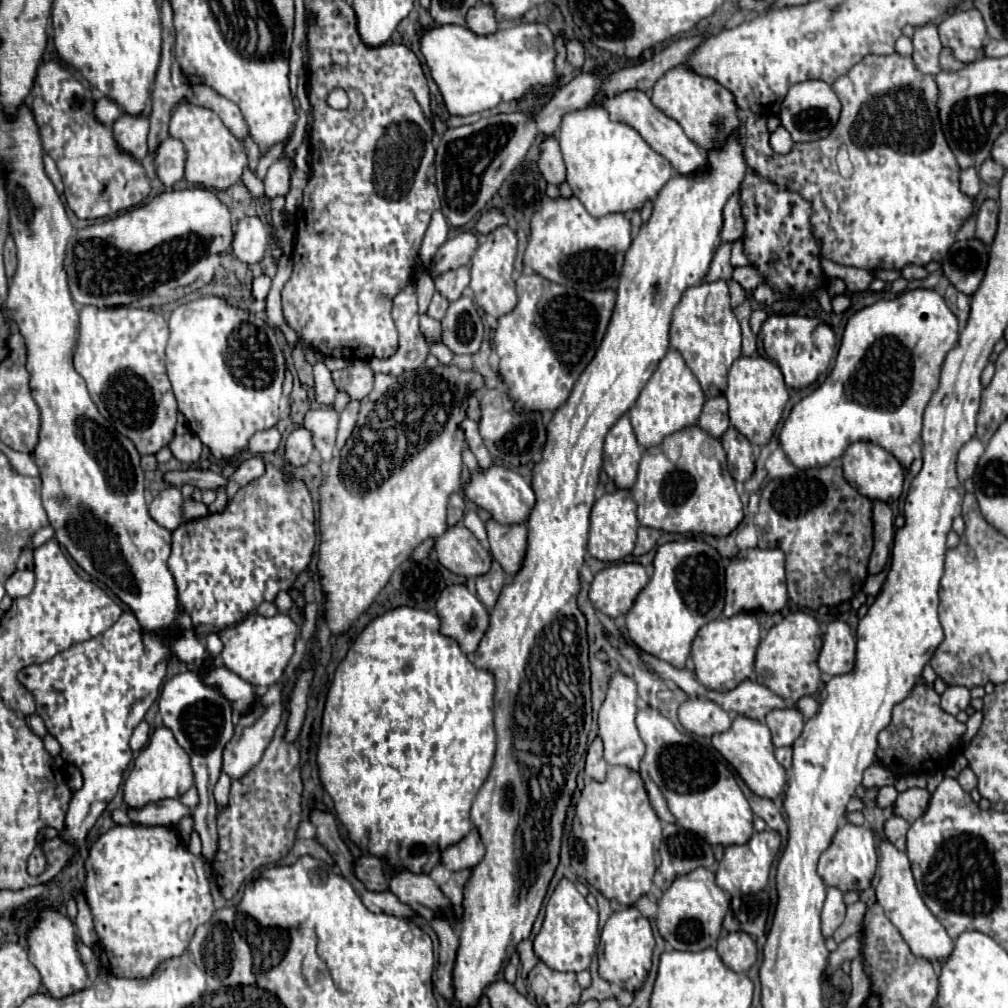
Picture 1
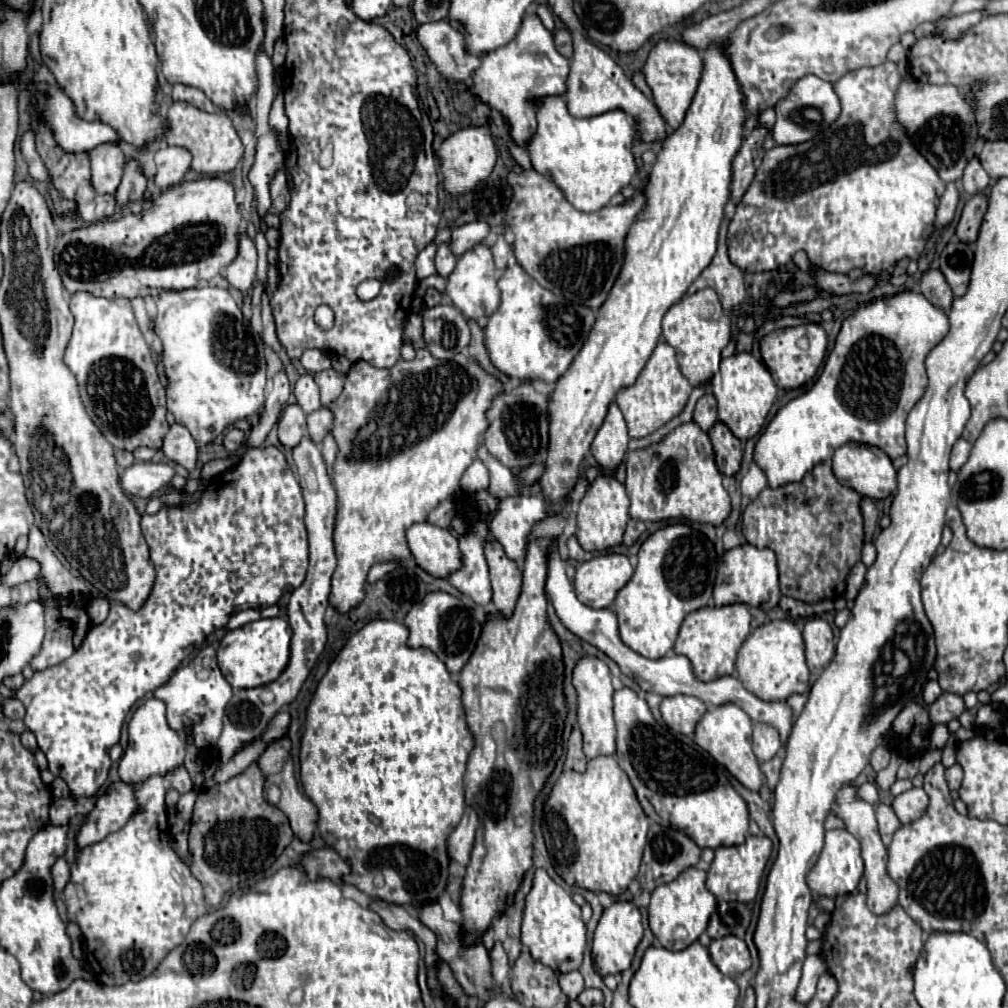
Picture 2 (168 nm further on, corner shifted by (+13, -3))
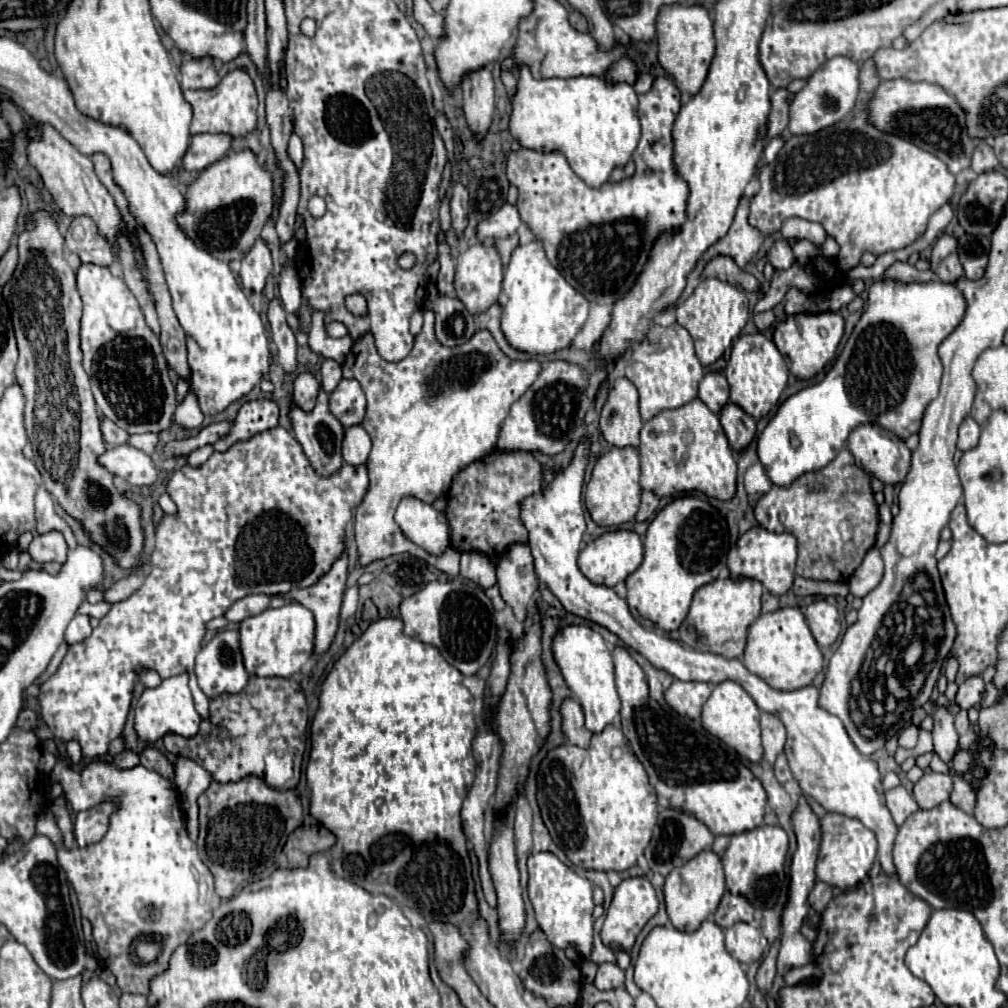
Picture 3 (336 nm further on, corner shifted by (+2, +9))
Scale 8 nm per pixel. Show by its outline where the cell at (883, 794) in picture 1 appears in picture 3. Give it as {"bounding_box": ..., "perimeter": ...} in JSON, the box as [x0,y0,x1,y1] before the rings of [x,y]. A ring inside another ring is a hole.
{"bounding_box":[898,726,918,748],"perimeter":[[[916,726],[906,728],[906,730],[898,736],[898,744],[900,744],[902,748],[914,748],[916,742],[918,742],[918,728],[916,728]]]}

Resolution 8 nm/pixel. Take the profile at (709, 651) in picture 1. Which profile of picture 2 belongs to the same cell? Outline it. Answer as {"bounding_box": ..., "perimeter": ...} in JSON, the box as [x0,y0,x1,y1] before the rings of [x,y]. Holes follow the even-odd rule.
{"bounding_box":[675,604,751,680],"perimeter":[[[731,604],[721,608],[701,608],[699,612],[691,612],[687,620],[683,620],[677,642],[675,654],[687,656],[693,664],[693,672],[699,680],[717,680],[719,676],[731,676],[735,672],[735,658],[737,650],[745,642],[751,632],[751,616],[745,604]]]}

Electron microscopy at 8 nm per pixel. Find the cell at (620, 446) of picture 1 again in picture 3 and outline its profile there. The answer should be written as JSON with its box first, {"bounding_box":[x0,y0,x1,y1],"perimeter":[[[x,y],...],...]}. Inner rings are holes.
{"bounding_box":[600,378,640,446],"perimeter":[[[616,378],[600,414],[600,430],[612,446],[638,446],[640,444],[640,412],[638,390],[628,378]]]}

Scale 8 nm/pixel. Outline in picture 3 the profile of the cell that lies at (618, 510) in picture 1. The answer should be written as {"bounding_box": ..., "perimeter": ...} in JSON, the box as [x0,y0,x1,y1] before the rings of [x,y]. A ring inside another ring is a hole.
{"bounding_box":[586,446,640,526],"perimeter":[[[610,446],[608,452],[604,452],[590,476],[590,482],[586,486],[586,508],[592,516],[592,520],[600,526],[618,526],[624,522],[634,520],[638,506],[640,506],[640,454],[638,448],[626,446]]]}

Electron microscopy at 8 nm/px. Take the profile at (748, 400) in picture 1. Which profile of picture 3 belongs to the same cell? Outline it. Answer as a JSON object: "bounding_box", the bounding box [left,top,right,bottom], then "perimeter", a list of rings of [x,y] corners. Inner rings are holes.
{"bounding_box":[724,332,788,420],"perimeter":[[[762,332],[742,334],[734,342],[732,354],[726,362],[724,372],[726,372],[727,382],[730,384],[730,402],[738,404],[746,414],[754,416],[754,420],[760,420],[776,406],[776,402],[788,382],[788,368],[786,368],[782,354],[774,346],[774,342],[770,338],[766,338]]]}

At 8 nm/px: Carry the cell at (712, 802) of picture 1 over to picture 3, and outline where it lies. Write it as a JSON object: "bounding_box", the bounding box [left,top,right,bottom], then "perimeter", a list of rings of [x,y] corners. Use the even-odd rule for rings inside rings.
{"bounding_box":[612,646,766,836],"perimeter":[[[616,646],[612,650],[612,662],[614,662],[614,672],[616,672],[616,688],[618,696],[622,700],[622,732],[628,738],[634,754],[638,760],[644,764],[644,770],[650,776],[652,788],[668,800],[668,804],[676,810],[682,812],[696,812],[690,816],[696,816],[702,820],[714,836],[724,834],[724,836],[734,836],[746,830],[754,830],[764,824],[764,810],[766,810],[766,792],[764,786],[760,784],[758,778],[742,764],[740,756],[736,750],[726,746],[722,740],[716,736],[708,734],[698,720],[690,718],[680,718],[680,716],[670,716],[666,714],[656,700],[650,698],[648,694],[648,684],[646,684],[646,674],[642,668],[636,664],[636,660],[630,656],[630,652],[622,646]]]}

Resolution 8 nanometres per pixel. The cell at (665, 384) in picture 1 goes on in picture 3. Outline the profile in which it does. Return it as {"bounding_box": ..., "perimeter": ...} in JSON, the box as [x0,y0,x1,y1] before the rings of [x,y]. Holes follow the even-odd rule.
{"bounding_box":[626,324,704,420],"perimeter":[[[680,324],[652,326],[646,338],[634,348],[626,362],[626,378],[638,388],[640,394],[640,416],[642,420],[654,418],[662,410],[680,408],[698,396],[698,384],[704,376],[704,366],[700,364],[692,338],[688,330]]]}

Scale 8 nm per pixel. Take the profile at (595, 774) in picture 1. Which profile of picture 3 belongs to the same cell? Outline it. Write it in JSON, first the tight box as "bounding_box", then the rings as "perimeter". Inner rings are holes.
{"bounding_box":[560,696,592,748],"perimeter":[[[572,696],[564,698],[564,702],[560,706],[560,716],[562,716],[562,732],[564,732],[566,740],[570,744],[574,744],[574,746],[588,748],[592,732],[586,730],[584,712],[582,712],[580,704]]]}

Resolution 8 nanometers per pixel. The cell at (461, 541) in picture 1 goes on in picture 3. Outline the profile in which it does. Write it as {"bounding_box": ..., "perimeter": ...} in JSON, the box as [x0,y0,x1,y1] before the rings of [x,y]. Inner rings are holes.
{"bounding_box":[394,498,450,556],"perimeter":[[[402,498],[396,508],[394,520],[410,542],[434,556],[442,554],[450,546],[446,516],[418,498]]]}

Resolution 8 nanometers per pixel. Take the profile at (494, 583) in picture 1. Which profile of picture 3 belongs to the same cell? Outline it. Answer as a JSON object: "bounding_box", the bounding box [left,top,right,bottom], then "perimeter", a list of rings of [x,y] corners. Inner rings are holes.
{"bounding_box":[460,552,496,588],"perimeter":[[[464,552],[460,560],[460,576],[476,582],[482,588],[496,584],[496,568],[488,556],[478,552]]]}

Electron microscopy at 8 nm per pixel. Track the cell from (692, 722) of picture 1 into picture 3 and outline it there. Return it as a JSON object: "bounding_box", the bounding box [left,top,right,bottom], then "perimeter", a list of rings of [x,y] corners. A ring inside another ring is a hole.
{"bounding_box":[664,680,712,720],"perimeter":[[[674,680],[672,686],[664,692],[664,700],[680,716],[698,720],[704,702],[708,700],[712,686],[708,682],[682,682]]]}

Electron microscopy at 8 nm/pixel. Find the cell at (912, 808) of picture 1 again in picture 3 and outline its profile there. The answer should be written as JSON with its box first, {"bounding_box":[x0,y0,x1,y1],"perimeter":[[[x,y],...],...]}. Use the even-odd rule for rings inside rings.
{"bounding_box":[914,772,952,810],"perimeter":[[[928,772],[914,784],[914,798],[922,810],[930,810],[952,794],[952,776]]]}

